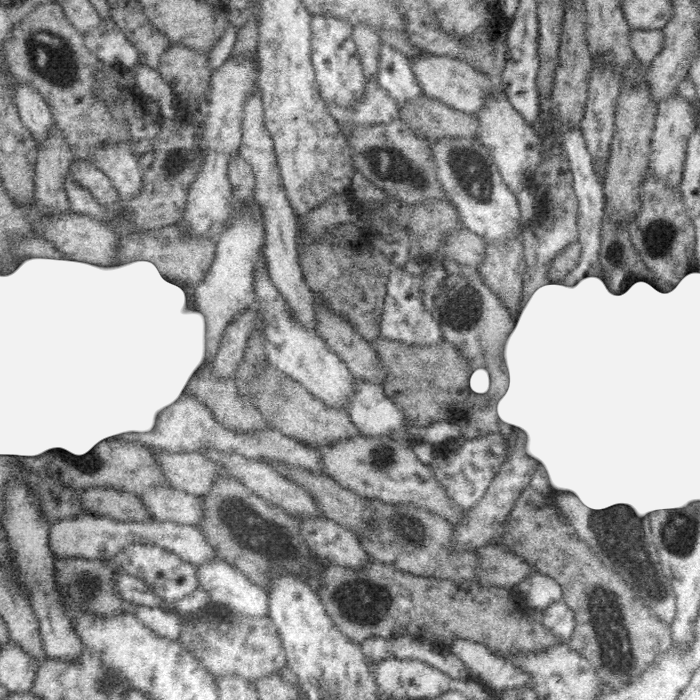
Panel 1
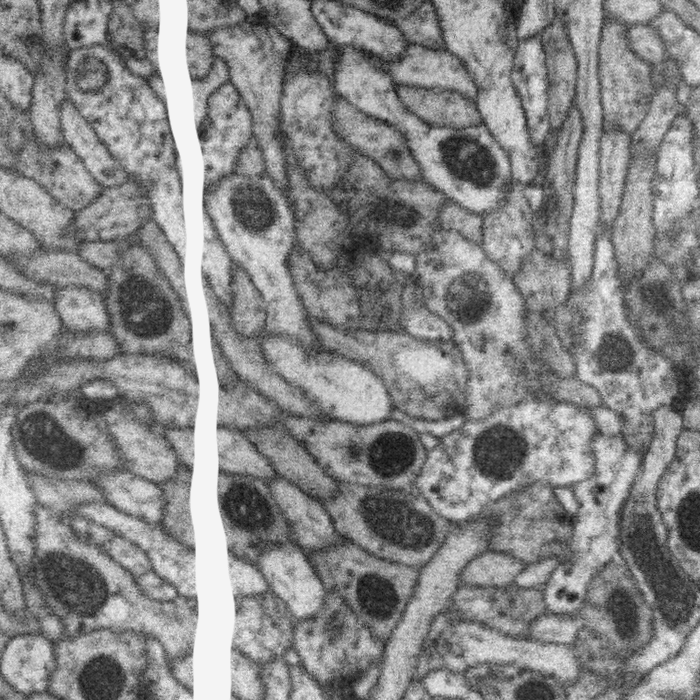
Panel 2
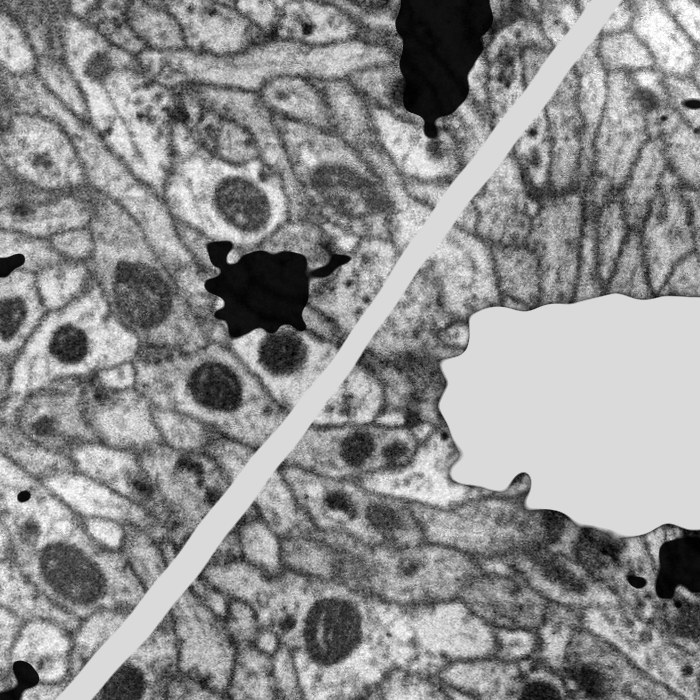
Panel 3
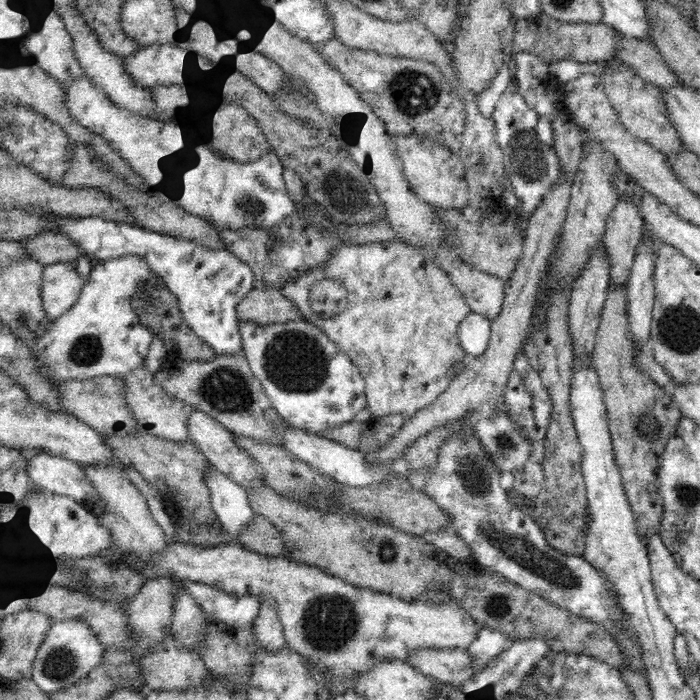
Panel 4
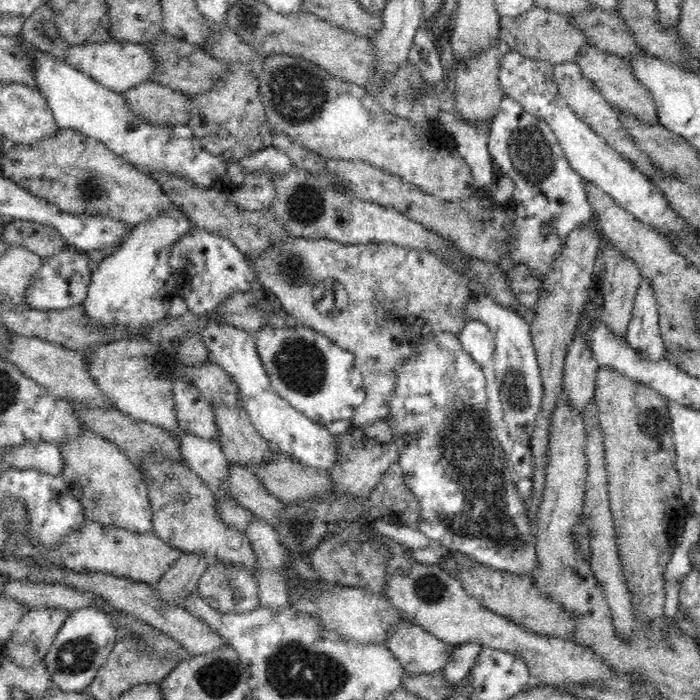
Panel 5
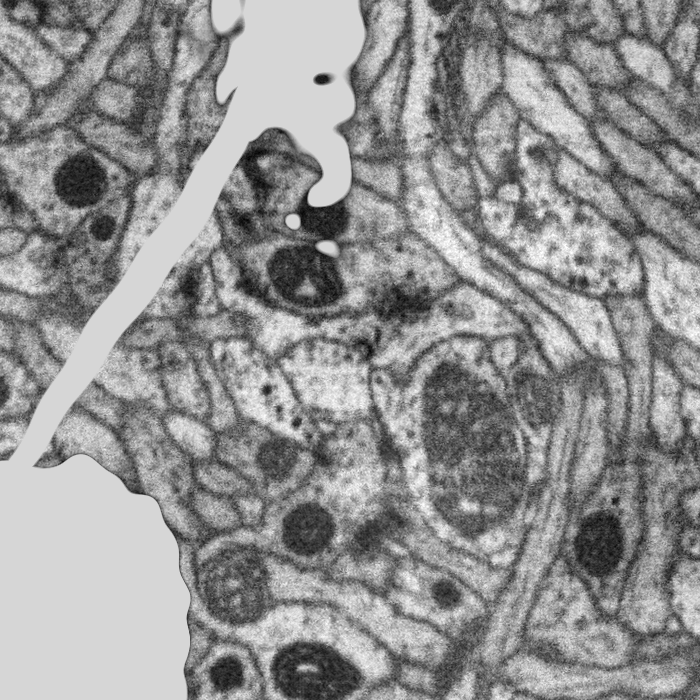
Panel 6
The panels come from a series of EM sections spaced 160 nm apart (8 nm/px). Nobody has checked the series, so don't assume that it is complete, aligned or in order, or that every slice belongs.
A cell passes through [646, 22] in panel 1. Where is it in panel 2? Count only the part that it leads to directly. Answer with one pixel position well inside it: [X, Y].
[634, 4]

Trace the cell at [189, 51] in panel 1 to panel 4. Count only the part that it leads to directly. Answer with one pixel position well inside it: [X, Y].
[147, 16]

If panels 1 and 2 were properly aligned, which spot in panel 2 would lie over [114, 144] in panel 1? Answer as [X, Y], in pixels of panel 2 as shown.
[103, 145]

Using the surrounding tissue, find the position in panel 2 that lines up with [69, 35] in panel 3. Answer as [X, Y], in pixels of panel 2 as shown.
[63, 43]

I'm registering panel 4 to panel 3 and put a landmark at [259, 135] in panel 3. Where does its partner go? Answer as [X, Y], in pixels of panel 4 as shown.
[264, 139]

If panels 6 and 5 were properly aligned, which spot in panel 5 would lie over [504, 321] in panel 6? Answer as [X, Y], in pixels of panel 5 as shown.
[490, 313]

